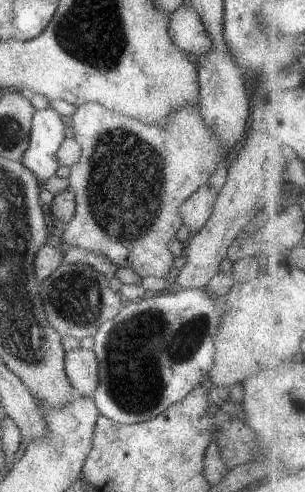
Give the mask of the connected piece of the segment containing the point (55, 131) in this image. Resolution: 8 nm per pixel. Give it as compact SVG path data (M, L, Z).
M48 107L47 109L36 110L32 114L28 145L19 162L34 174L36 180L39 179L41 182L44 182L57 169L56 150L65 138L63 128L65 128L65 125L61 121L61 115L53 108Z

